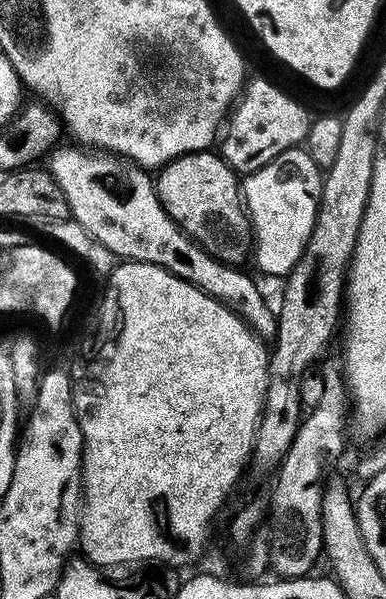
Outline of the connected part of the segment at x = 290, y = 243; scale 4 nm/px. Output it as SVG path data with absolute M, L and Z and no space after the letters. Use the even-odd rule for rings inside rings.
M294 148L277 155L241 182L241 202L253 235L253 258L263 274L287 276L305 252L313 232L322 196L324 175L306 149Z

